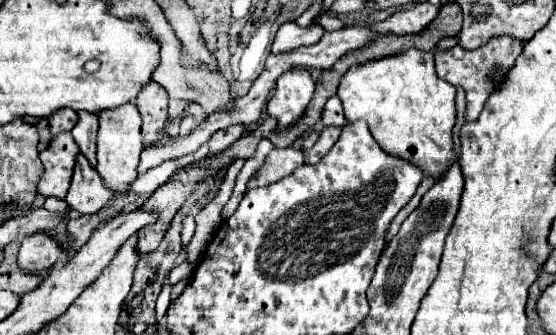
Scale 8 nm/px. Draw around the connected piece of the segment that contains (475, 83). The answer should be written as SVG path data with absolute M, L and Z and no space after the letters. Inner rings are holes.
M509 34L505 36L495 36L487 44L483 44L479 50L463 50L461 46L453 46L449 50L437 50L435 52L435 72L439 78L445 82L459 86L465 90L465 120L473 122L479 118L479 112L483 110L483 104L491 96L491 70L509 70L517 56L523 50L523 42L517 38L511 38Z

